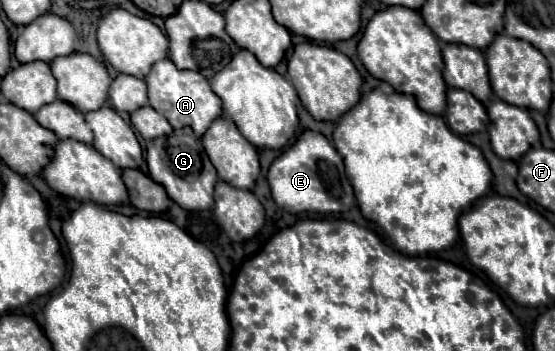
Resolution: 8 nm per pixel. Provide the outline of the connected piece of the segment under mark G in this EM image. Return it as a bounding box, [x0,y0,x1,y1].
[147,127,217,211]

